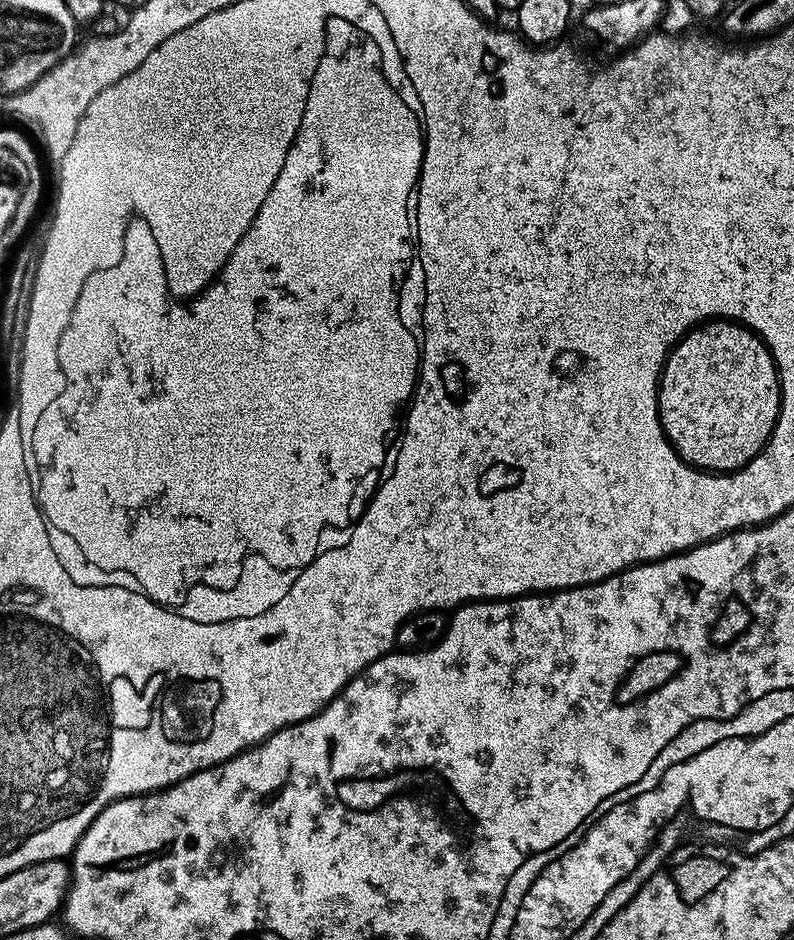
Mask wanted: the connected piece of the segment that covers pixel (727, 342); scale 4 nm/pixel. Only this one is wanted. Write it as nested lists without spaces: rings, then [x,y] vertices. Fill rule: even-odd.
[[[710,326],[710,328],[704,328],[692,336],[688,336],[684,340],[684,344],[670,356],[664,356],[662,362],[658,368],[658,406],[663,412],[660,417],[662,422],[662,430],[664,430],[664,436],[666,440],[670,440],[670,444],[676,444],[678,450],[690,460],[690,462],[696,462],[700,466],[710,466],[714,470],[740,470],[742,466],[746,466],[746,462],[750,462],[750,458],[758,452],[758,446],[760,442],[766,440],[770,428],[772,428],[772,422],[774,422],[774,414],[777,412],[776,404],[778,404],[778,390],[776,390],[776,376],[774,376],[774,368],[772,368],[772,362],[768,358],[768,354],[764,352],[764,348],[760,346],[758,340],[754,340],[750,334],[738,330],[738,328],[732,328],[732,326]],[[708,384],[712,388],[720,388],[721,396],[720,400],[716,400],[712,404],[712,409],[708,412]]]

